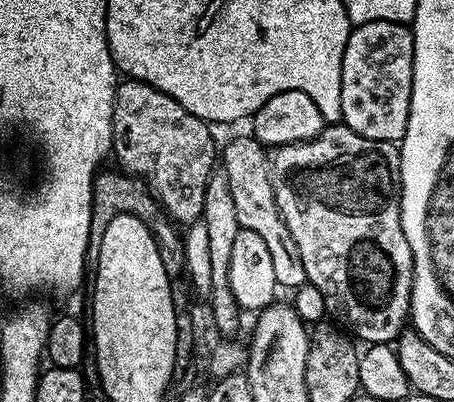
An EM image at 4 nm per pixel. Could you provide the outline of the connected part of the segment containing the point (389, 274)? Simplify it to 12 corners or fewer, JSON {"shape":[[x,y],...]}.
{"shape":[[340,122],[267,165],[328,313],[399,339],[401,158]]}

